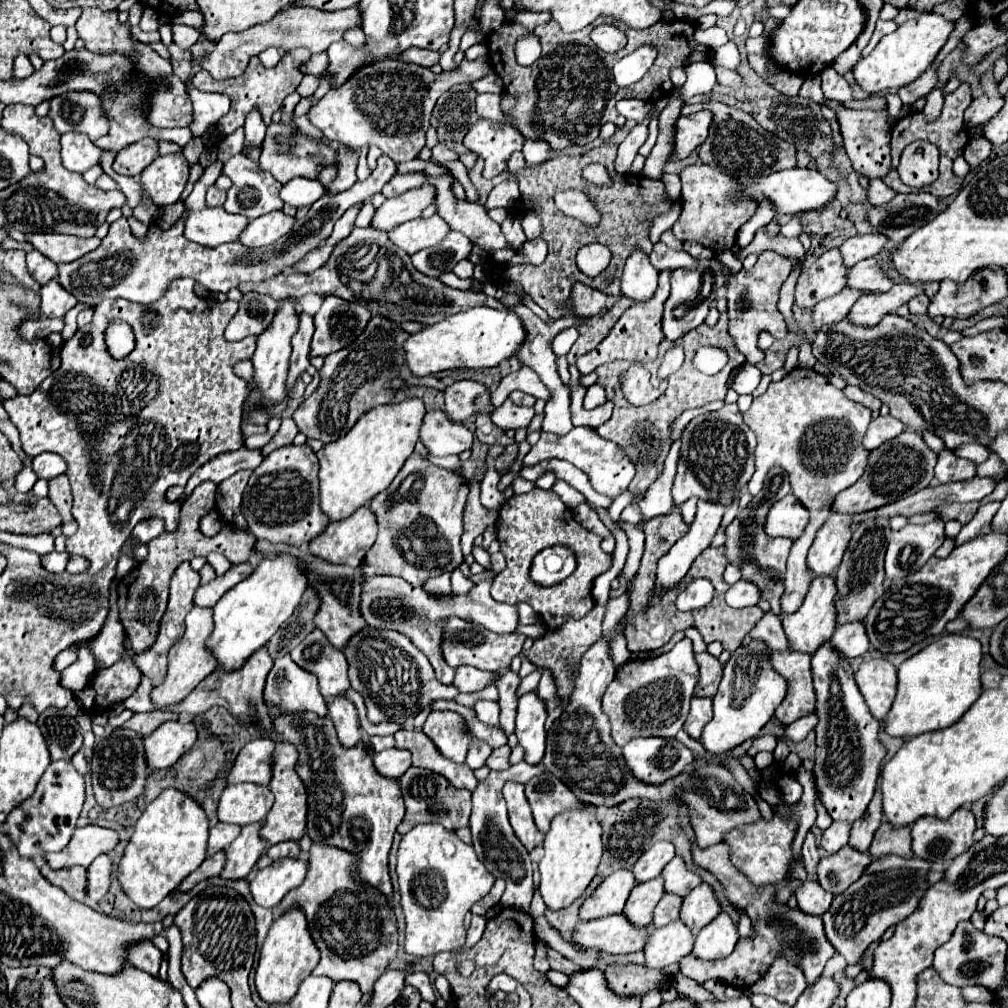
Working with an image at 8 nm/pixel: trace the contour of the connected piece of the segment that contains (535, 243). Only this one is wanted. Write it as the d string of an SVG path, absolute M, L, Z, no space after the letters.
M542 238L524 242L520 250L520 254L514 255L506 262L507 265L536 264L538 266L538 264L542 264L546 260L546 254L548 254L548 246L546 246L546 242Z

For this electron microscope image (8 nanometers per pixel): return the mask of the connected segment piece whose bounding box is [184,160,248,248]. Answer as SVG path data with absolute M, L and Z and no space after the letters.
M219 160L205 168L200 180L194 184L192 194L184 200L186 208L190 208L184 234L188 236L188 240L192 240L192 242L196 242L196 244L202 244L202 246L210 246L210 248L220 246L220 244L226 244L226 242L240 240L240 234L242 234L244 228L248 226L248 218L246 218L246 216L228 214L224 208L208 208L208 206L204 204L204 194L206 194L207 189L213 186L217 178L222 174L222 169L223 163Z

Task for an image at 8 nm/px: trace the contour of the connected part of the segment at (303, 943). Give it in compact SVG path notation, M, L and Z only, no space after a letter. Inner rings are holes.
M288 908L284 914L280 914L274 920L274 924L264 940L258 968L256 968L258 994L268 1004L280 1004L280 1002L292 1000L300 982L312 974L318 960L320 960L320 950L316 948L316 944L310 936L308 922L306 922L302 908Z

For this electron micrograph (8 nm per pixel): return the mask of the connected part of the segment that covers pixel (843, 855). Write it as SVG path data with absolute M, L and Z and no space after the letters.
M850 844L842 846L832 856L826 856L820 860L818 870L820 870L820 882L826 890L832 894L844 892L852 882L856 882L862 874L862 870L872 862L872 856L868 852L858 852Z

